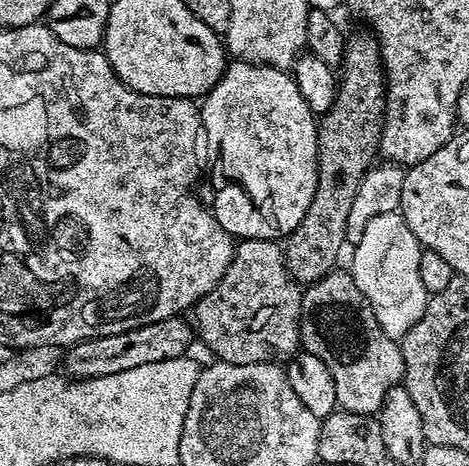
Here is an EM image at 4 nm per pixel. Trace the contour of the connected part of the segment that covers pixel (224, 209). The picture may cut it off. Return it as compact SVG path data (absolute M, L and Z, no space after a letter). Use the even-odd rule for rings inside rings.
M234 61L227 66L222 79L211 91L204 96L200 103L202 116L202 131L204 132L204 151L210 154L210 175L214 178L216 186L222 190L212 204L214 219L232 237L243 239L272 239L275 241L285 240L304 221L304 213L308 213L308 205L312 205L312 193L316 193L316 181L318 180L318 125L313 111L308 109L308 101L300 97L300 89L296 85L293 74L281 67L269 67L263 63L248 63Z

